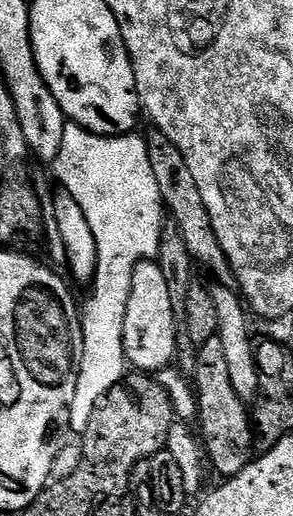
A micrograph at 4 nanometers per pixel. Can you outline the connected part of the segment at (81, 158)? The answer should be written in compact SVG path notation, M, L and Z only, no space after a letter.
M68 124L64 127L64 135L62 136L62 148L58 152L54 163L56 169L56 178L61 182L63 189L78 204L78 208L82 208L82 216L86 216L86 224L90 224L90 232L94 232L94 240L98 248L98 260L96 261L96 277L90 283L92 295L85 302L82 302L82 325L84 328L84 343L82 344L82 360L80 361L80 371L78 372L78 388L74 392L73 407L78 408L82 403L86 404L85 413L93 414L100 401L106 396L106 392L110 392L110 388L114 388L114 384L118 384L124 378L126 373L126 359L124 356L124 317L126 316L126 308L130 300L130 288L132 287L132 277L134 276L134 268L140 262L146 262L155 259L158 248L160 247L160 234L166 225L166 211L163 202L160 200L158 192L158 180L154 180L154 168L150 168L150 156L148 155L148 143L143 137L139 138L139 133L115 134L112 138L107 138L104 134L92 134L89 130L83 130L81 126Z

